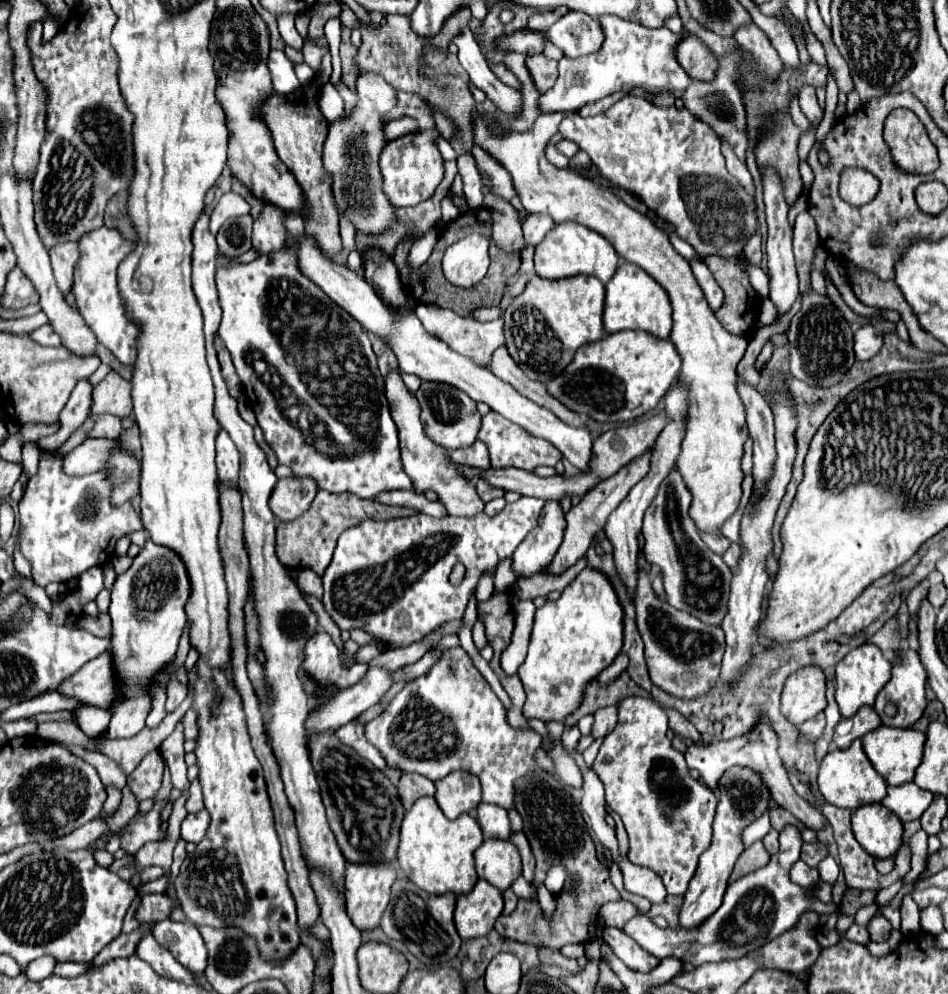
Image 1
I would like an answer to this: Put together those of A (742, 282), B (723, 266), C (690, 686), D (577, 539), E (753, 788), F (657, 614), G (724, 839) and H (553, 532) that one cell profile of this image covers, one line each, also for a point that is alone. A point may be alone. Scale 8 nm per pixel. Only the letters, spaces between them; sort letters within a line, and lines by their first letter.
A B
C F
D
E G
H

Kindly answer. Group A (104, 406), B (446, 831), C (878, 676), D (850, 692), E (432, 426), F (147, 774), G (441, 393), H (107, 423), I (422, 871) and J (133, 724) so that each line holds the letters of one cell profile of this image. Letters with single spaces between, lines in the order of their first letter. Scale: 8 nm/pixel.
A
B I
C D
E G
F
H
J

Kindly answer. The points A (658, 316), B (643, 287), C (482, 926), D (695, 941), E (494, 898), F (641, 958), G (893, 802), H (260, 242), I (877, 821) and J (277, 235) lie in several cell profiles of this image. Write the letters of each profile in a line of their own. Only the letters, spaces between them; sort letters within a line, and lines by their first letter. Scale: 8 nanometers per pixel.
A B
C E
D
F
G
H J
I

